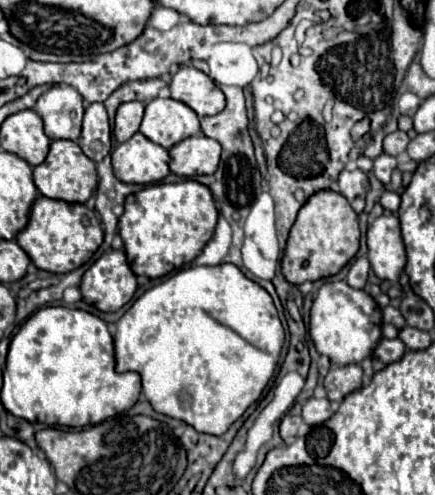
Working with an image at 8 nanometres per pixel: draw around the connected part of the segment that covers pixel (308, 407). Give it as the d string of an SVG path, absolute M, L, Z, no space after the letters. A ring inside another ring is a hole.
M309 398L305 404L303 404L303 420L309 424L309 426L319 426L323 424L325 420L329 420L333 416L333 404L323 398L323 400L317 400L317 398Z

